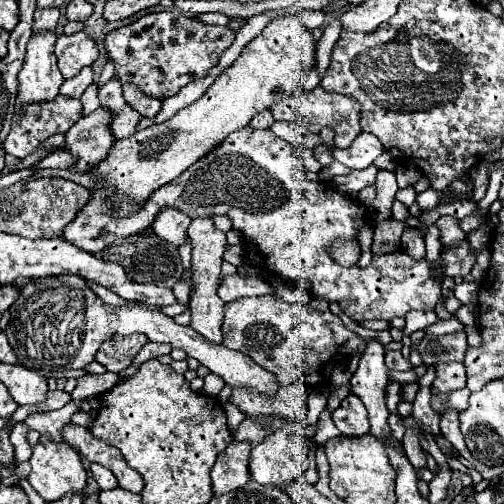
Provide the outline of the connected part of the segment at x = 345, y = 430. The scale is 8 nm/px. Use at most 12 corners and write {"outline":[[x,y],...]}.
{"outline":[[357,395],[333,411],[343,437],[365,437],[369,419]]}

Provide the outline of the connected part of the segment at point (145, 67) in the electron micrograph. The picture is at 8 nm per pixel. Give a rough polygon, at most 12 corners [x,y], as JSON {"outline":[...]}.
{"outline":[[181,9],[103,45],[123,85],[163,101],[205,77],[235,33]]}

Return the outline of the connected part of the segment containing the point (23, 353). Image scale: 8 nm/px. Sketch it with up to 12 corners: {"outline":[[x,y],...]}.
{"outline":[[41,277],[11,305],[25,367],[83,369],[109,335],[145,333],[231,389],[277,377],[143,307],[105,305],[81,277]]}

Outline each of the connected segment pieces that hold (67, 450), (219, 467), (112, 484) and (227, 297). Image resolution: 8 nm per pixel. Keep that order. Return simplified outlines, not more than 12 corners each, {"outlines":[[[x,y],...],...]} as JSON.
{"outlines":[[[41,435],[29,483],[45,503],[87,489],[77,451]],[[233,441],[213,469],[213,495],[249,481],[251,443]],[[91,463],[91,475],[101,489],[115,489],[117,479],[109,469]],[[227,275],[217,293],[227,301],[245,295],[269,295],[273,287],[261,277]]]}

